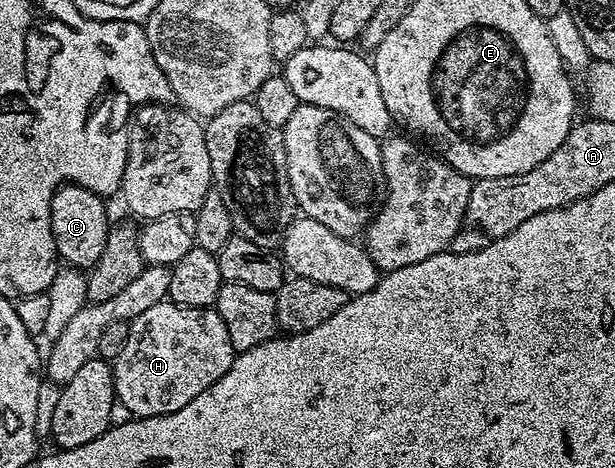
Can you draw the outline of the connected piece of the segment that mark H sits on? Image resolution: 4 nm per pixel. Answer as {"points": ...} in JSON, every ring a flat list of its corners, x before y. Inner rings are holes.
{"points":[[170,299,157,303,157,307,149,307,149,311,141,311,129,323,129,339,125,339,125,351,113,362,115,371,115,396,118,401,129,407,132,418,156,417,169,415,173,411,181,411,185,403,197,399,201,391,213,387,225,371,231,369,236,359,233,343,229,343,229,331,225,331,225,323,214,308,186,309,184,305,175,305]]}

